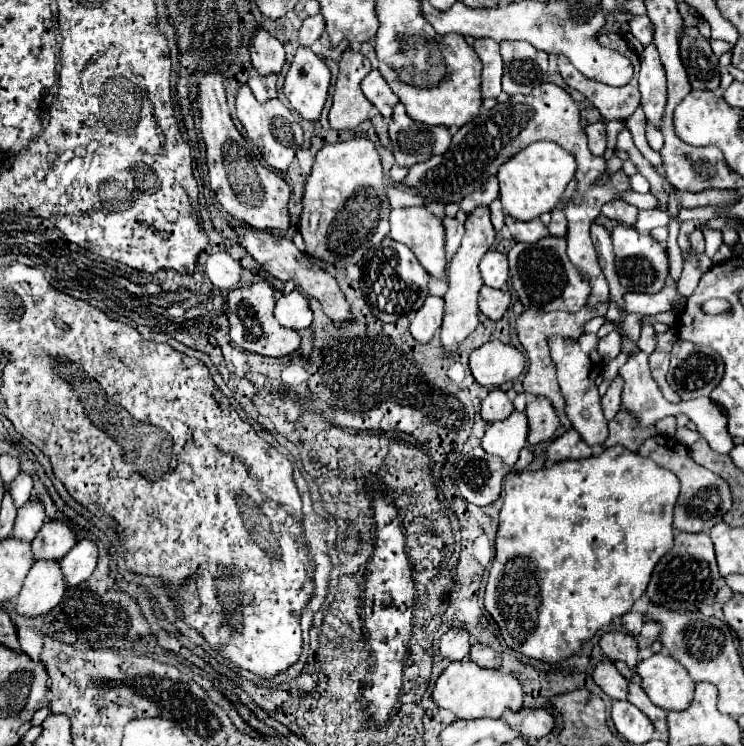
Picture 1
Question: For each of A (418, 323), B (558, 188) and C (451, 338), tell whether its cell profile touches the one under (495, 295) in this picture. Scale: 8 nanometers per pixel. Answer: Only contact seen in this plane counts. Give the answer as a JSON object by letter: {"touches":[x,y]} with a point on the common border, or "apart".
{"A":"apart","B":"apart","C":{"touches":[478,297]}}

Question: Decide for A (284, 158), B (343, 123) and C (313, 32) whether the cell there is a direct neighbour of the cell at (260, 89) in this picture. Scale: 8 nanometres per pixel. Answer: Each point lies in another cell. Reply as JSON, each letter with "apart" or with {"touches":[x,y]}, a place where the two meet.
{"A":{"touches":[255,96]},"B":"apart","C":"apart"}

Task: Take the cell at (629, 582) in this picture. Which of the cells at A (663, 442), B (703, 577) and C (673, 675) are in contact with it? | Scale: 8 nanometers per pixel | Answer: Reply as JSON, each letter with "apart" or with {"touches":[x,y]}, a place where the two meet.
{"A":{"touches":[677,479]},"B":{"touches":[658,561]},"C":"apart"}

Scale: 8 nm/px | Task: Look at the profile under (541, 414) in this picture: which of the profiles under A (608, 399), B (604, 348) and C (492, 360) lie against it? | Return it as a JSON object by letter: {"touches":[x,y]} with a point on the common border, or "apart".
{"A":"apart","B":"apart","C":"apart"}

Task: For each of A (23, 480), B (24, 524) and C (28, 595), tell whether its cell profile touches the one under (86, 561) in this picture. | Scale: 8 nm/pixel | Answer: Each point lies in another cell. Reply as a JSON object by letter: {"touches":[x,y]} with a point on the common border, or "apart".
{"A":"apart","B":"apart","C":{"touches":[63,573]}}

